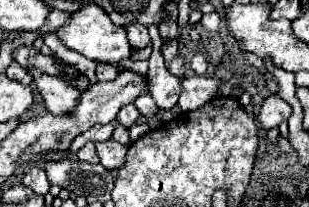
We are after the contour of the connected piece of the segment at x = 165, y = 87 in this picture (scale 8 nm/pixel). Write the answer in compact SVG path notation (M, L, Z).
M150 26L150 36L152 36L152 56L148 58L148 76L150 80L150 94L156 100L156 104L164 110L170 110L178 104L178 98L182 94L182 78L174 76L166 64L162 62L162 38L158 34L156 26Z

